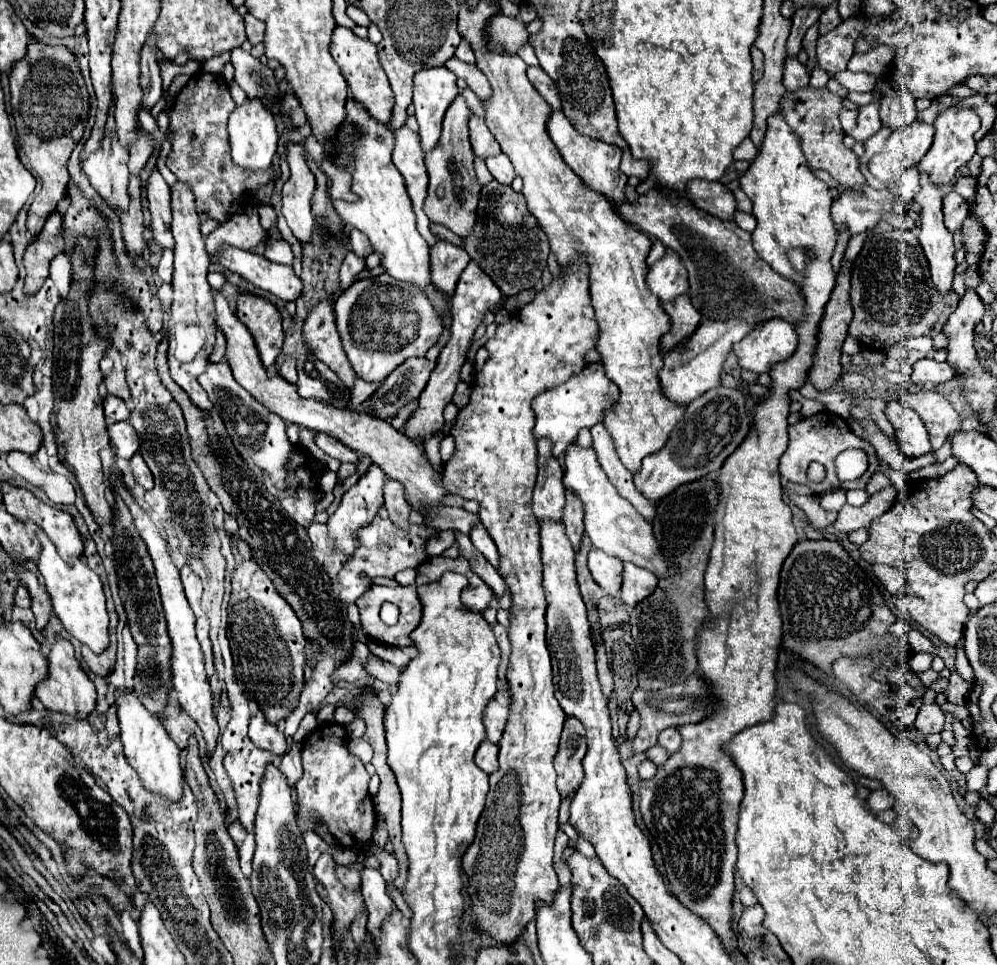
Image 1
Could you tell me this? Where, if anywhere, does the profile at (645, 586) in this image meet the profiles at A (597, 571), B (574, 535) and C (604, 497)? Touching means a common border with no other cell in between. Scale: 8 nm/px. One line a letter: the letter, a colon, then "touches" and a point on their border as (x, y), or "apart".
A: touches (621, 580)
B: apart
C: touches (642, 567)

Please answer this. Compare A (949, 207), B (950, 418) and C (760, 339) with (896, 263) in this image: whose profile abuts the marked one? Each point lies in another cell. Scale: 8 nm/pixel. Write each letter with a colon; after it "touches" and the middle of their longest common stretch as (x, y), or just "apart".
A: apart
B: apart
C: apart

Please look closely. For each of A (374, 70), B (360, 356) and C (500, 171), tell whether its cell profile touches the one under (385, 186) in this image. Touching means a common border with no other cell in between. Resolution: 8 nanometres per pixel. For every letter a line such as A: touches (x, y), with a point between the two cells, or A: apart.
A: touches (367, 110)
B: touches (404, 280)
C: apart

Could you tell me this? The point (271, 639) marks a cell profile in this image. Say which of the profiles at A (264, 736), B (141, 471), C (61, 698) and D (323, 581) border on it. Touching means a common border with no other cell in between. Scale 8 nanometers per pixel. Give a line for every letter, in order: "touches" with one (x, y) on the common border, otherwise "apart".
A: touches (266, 719)
B: apart
C: apart
D: touches (273, 584)

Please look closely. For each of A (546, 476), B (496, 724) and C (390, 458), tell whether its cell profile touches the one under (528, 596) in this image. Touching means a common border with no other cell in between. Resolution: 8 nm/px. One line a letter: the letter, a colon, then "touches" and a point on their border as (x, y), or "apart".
A: touches (535, 483)
B: touches (508, 716)
C: touches (444, 483)

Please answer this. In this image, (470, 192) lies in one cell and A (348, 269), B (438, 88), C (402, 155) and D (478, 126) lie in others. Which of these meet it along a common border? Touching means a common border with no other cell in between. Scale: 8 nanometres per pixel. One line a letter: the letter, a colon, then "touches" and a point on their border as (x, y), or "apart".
A: apart
B: touches (441, 125)
C: touches (427, 190)
D: touches (468, 137)

